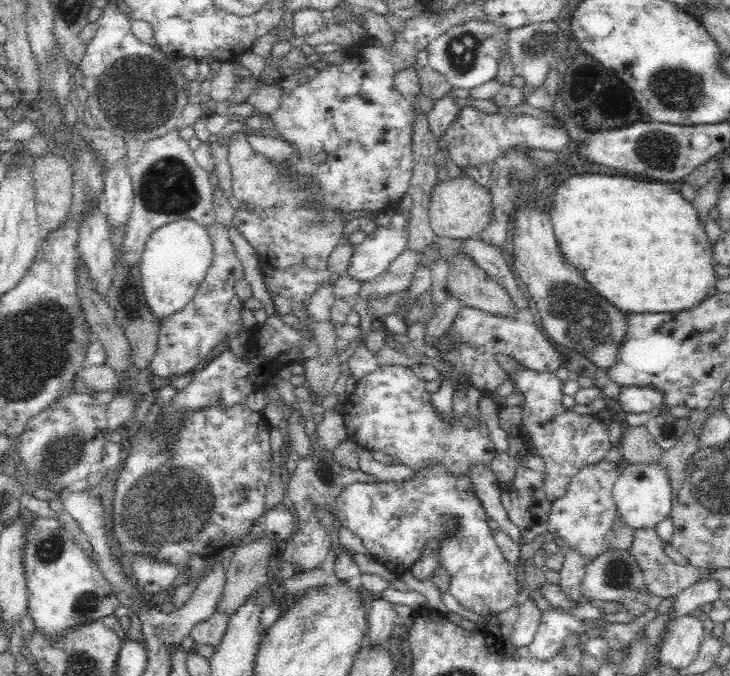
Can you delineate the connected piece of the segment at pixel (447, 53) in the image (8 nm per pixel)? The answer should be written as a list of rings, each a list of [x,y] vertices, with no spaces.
[[[472,21],[452,26],[447,32],[428,44],[428,62],[436,72],[447,78],[455,88],[474,88],[495,78],[498,63],[510,56],[507,45],[510,29],[492,21]]]

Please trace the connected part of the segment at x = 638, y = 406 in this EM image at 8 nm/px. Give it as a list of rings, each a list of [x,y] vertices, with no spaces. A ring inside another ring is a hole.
[[[628,386],[620,388],[620,407],[628,413],[649,413],[664,403],[664,393],[654,387]]]

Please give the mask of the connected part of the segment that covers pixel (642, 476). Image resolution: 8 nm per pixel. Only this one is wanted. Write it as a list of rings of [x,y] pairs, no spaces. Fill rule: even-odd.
[[[623,462],[613,495],[622,521],[632,528],[655,528],[660,521],[671,515],[674,495],[668,473],[661,462]]]

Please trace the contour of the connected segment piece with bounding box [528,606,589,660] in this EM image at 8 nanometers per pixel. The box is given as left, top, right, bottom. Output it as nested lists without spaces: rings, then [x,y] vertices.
[[[548,606],[541,616],[540,626],[528,645],[530,657],[552,659],[563,646],[564,638],[571,633],[584,633],[589,628],[584,620],[558,606]]]

